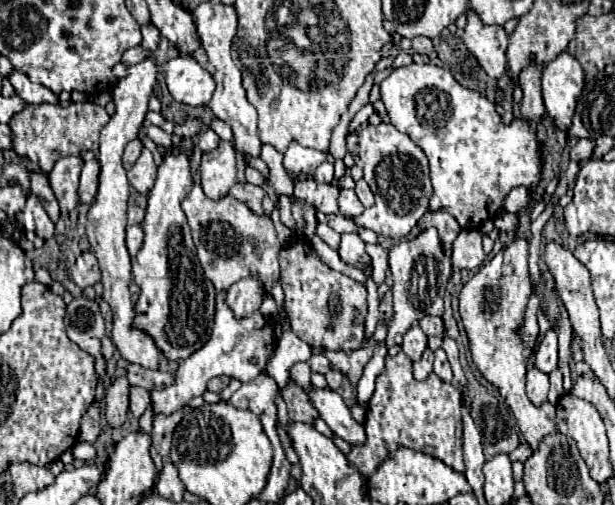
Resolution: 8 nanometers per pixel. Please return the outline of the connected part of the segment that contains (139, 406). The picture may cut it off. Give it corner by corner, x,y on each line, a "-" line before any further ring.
131,386
131,392
129,392
129,410
133,412
135,418
139,418
145,412
149,402
151,402
151,398
149,398
147,390
143,390
141,386

